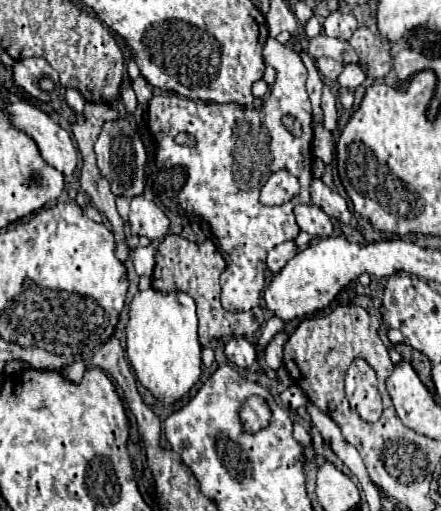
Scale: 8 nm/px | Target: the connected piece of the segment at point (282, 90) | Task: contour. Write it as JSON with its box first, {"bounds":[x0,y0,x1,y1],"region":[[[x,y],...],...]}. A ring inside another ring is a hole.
{"bounds":[146,38,312,312],"region":[[[268,38],[263,48],[266,66],[276,70],[276,82],[270,97],[261,108],[248,108],[236,102],[214,104],[196,102],[180,96],[154,94],[146,110],[146,126],[156,144],[156,158],[166,166],[182,166],[192,184],[192,206],[182,206],[188,214],[206,220],[218,238],[222,250],[228,254],[228,266],[220,276],[222,306],[230,312],[250,310],[260,304],[264,290],[266,254],[276,244],[294,240],[300,232],[294,220],[296,204],[312,204],[312,106],[306,92],[306,66],[302,58],[276,38]],[[292,114],[302,124],[302,136],[292,136],[282,124],[282,116]],[[176,134],[194,134],[196,146],[180,146],[174,142]],[[288,170],[300,180],[300,196],[282,206],[264,206],[258,202],[262,184],[276,172]]]}

